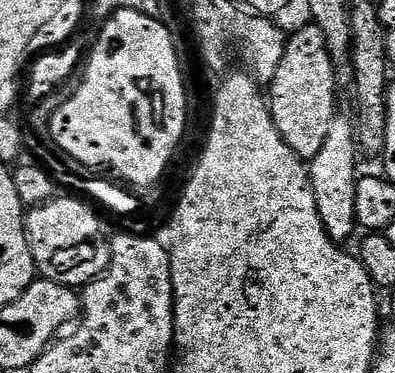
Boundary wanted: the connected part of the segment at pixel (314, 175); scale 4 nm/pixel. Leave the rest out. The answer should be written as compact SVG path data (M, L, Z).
M343 111L337 112L330 123L330 131L326 131L326 143L318 155L311 158L307 166L308 178L314 191L314 203L318 207L318 215L322 219L324 229L330 239L337 243L348 243L352 232L357 232L356 224L356 155L358 156L357 130L353 118L347 117Z

